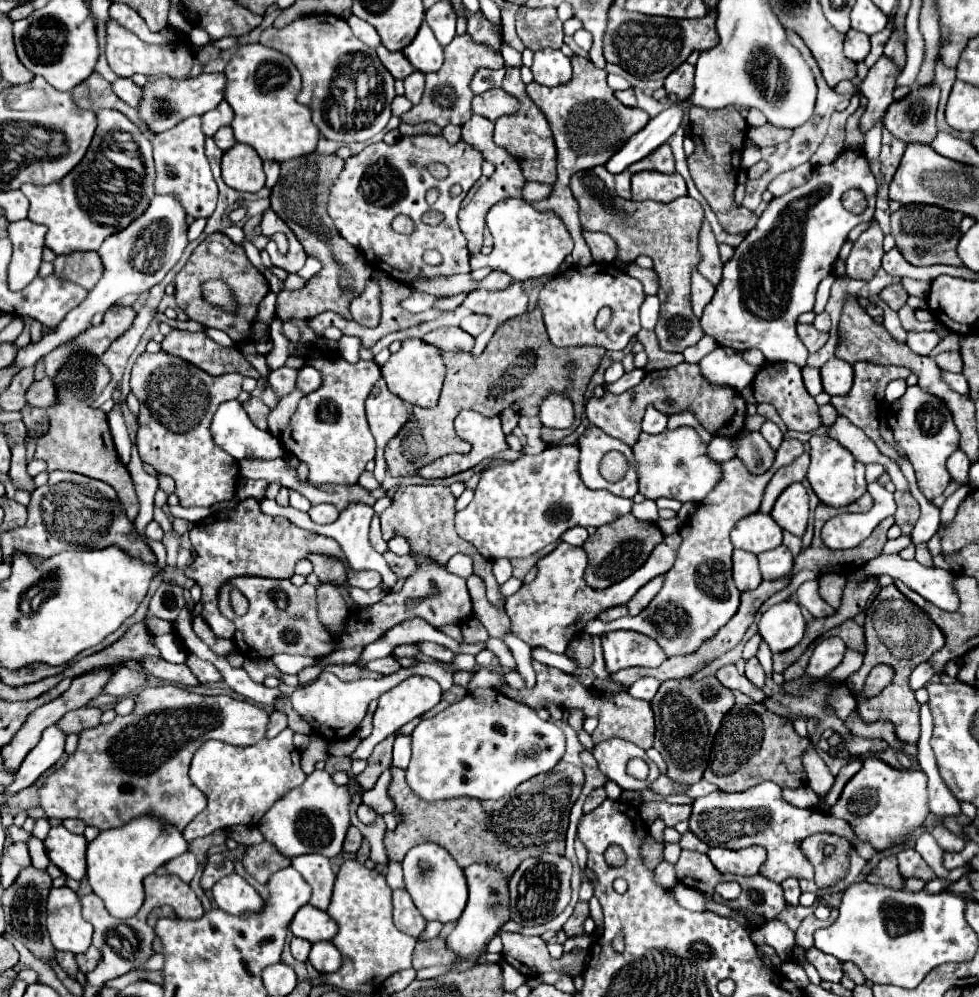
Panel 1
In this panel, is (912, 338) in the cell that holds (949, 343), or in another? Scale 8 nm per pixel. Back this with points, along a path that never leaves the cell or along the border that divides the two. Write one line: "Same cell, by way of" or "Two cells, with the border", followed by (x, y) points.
Two cells, with the border (930, 356), (931, 351), (933, 351), (933, 349), (941, 342), (941, 339)

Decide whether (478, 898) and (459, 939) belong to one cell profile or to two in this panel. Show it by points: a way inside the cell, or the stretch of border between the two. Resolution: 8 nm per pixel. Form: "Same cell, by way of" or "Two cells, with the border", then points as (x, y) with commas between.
Same cell, by way of (471, 919)

